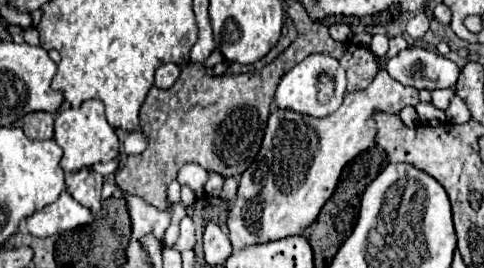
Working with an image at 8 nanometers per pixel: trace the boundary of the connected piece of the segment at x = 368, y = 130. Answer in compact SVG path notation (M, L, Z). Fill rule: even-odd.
M380 69L366 89L348 93L344 103L324 119L274 109L258 159L242 173L236 201L228 213L232 247L238 251L250 245L302 235L332 197L346 163L374 143L374 113L400 113L406 105L418 105L418 101L418 89L398 83Z

